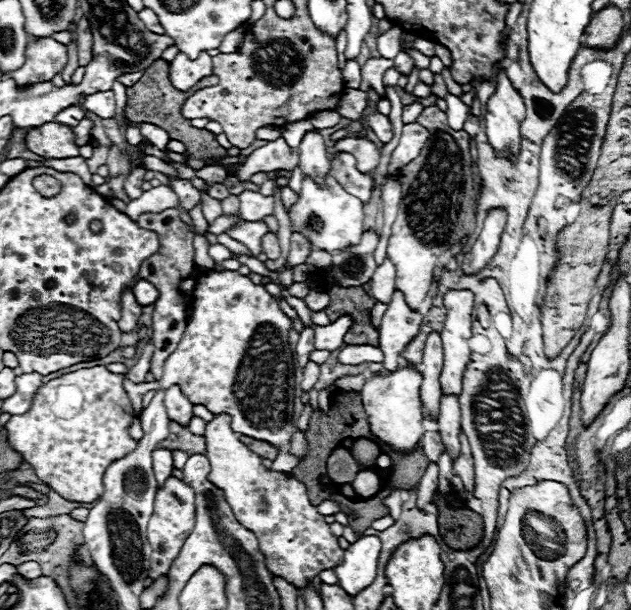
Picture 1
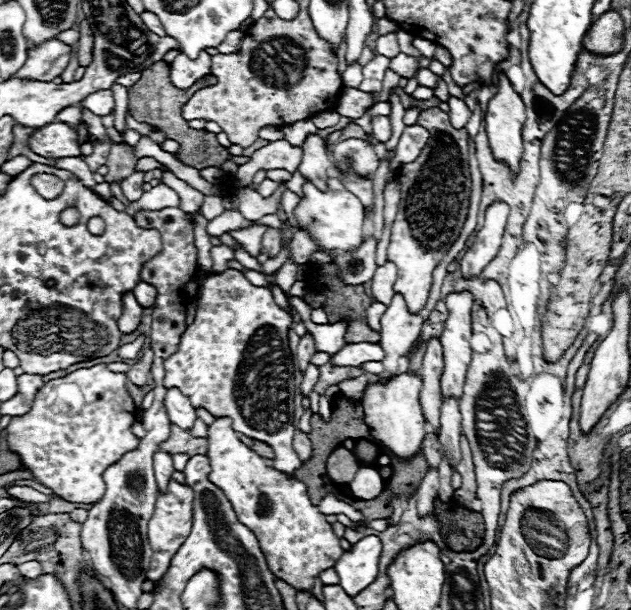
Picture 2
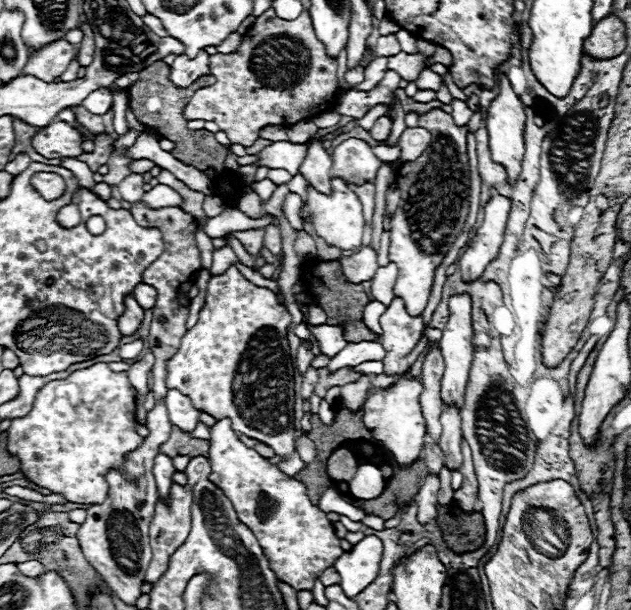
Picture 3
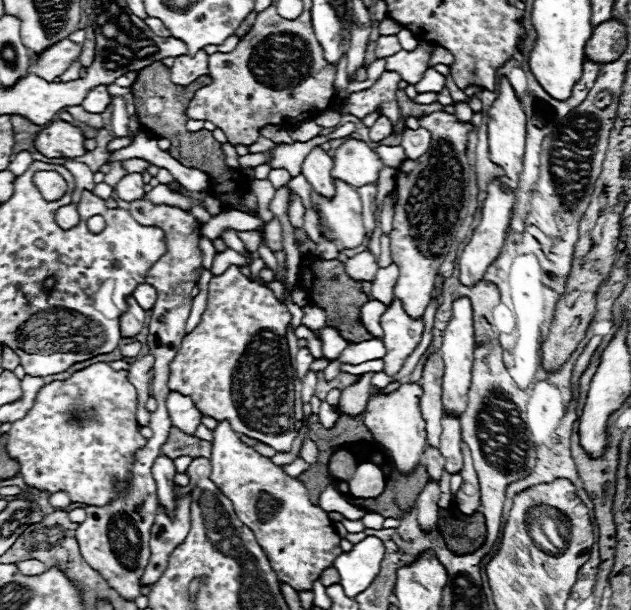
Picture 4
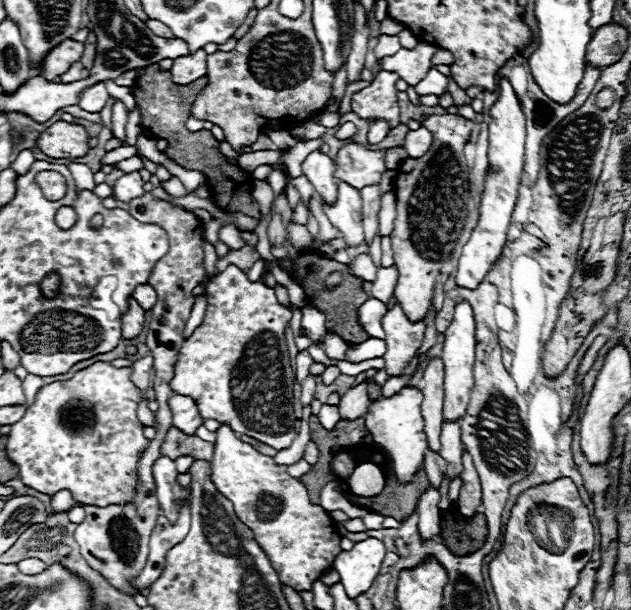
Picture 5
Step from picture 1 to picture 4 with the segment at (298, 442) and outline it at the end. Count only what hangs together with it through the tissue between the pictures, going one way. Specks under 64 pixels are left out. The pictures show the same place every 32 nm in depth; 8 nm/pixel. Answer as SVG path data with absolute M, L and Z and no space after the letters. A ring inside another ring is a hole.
M306 438L306 442L304 442L302 448L300 448L300 458L306 460L308 464L314 464L314 462L316 462L316 458L318 458L318 448L316 448L316 444L314 444L312 440Z

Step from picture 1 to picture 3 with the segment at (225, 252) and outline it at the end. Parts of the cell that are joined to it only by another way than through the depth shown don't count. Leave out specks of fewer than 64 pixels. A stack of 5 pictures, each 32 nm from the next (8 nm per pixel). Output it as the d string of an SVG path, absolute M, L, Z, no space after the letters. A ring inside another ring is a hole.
M224 246L224 248L214 248L214 264L210 268L212 274L220 274L220 272L226 272L230 268L232 262L238 262L234 250L230 246Z

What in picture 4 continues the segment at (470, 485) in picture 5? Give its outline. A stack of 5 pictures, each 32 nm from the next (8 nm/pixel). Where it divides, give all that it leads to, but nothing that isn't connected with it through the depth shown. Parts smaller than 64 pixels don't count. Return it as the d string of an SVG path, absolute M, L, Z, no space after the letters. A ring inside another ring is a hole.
M462 444L462 454L464 454L464 466L460 470L462 478L464 478L464 484L462 488L458 490L456 494L456 504L458 508L464 512L464 514L474 514L480 504L480 484L478 484L478 476L476 476L476 470L472 466L472 456L470 456L470 450L466 444Z

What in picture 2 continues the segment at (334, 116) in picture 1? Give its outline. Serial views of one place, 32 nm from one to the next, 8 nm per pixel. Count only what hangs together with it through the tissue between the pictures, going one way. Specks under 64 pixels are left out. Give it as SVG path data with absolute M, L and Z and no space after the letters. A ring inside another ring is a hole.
M334 110L318 112L316 116L312 116L312 122L314 122L316 128L330 128L330 126L334 126L338 120L340 120L340 114L334 112Z

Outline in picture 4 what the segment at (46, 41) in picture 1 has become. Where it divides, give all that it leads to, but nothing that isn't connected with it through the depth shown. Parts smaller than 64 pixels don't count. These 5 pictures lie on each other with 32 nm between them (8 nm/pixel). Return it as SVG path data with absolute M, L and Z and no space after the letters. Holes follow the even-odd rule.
M60 40L52 44L52 48L46 48L40 56L32 58L28 64L28 72L44 78L44 80L54 80L60 74L68 70L68 66L78 60L82 46L74 44L70 40Z

